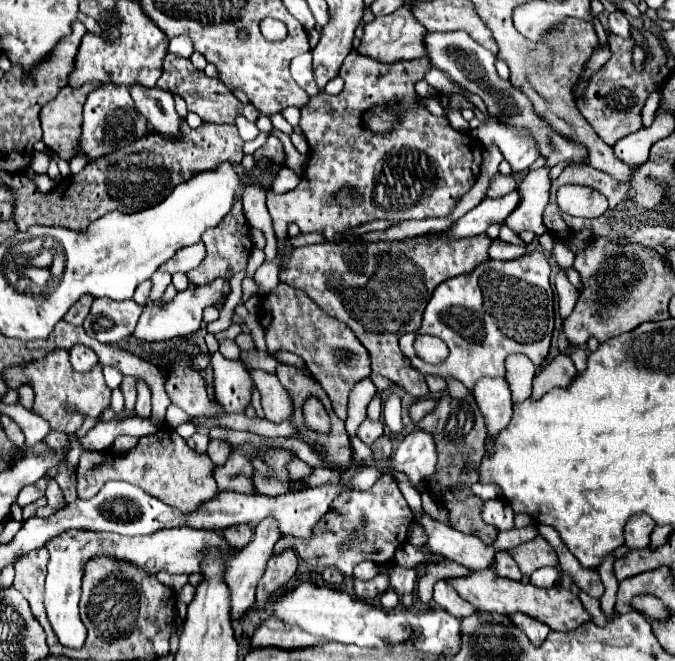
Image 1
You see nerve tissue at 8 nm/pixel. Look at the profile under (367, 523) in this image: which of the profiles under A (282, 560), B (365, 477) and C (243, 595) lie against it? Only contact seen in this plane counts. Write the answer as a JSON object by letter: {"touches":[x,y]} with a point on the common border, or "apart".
{"A":{"touches":[289,547]},"B":{"touches":[366,488]},"C":{"touches":[276,544]}}

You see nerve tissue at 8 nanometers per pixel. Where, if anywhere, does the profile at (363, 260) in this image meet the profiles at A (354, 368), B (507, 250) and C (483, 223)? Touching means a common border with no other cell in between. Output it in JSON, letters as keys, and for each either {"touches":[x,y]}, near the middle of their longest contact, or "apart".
{"A":{"touches":[333,317]},"B":{"touches":[489,249]},"C":{"touches":[454,240]}}

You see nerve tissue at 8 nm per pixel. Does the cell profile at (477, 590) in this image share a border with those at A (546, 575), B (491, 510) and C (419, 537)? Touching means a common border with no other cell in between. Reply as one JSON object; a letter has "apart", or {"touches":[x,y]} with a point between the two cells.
{"A":{"touches":[542,586]},"B":"apart","C":"apart"}

